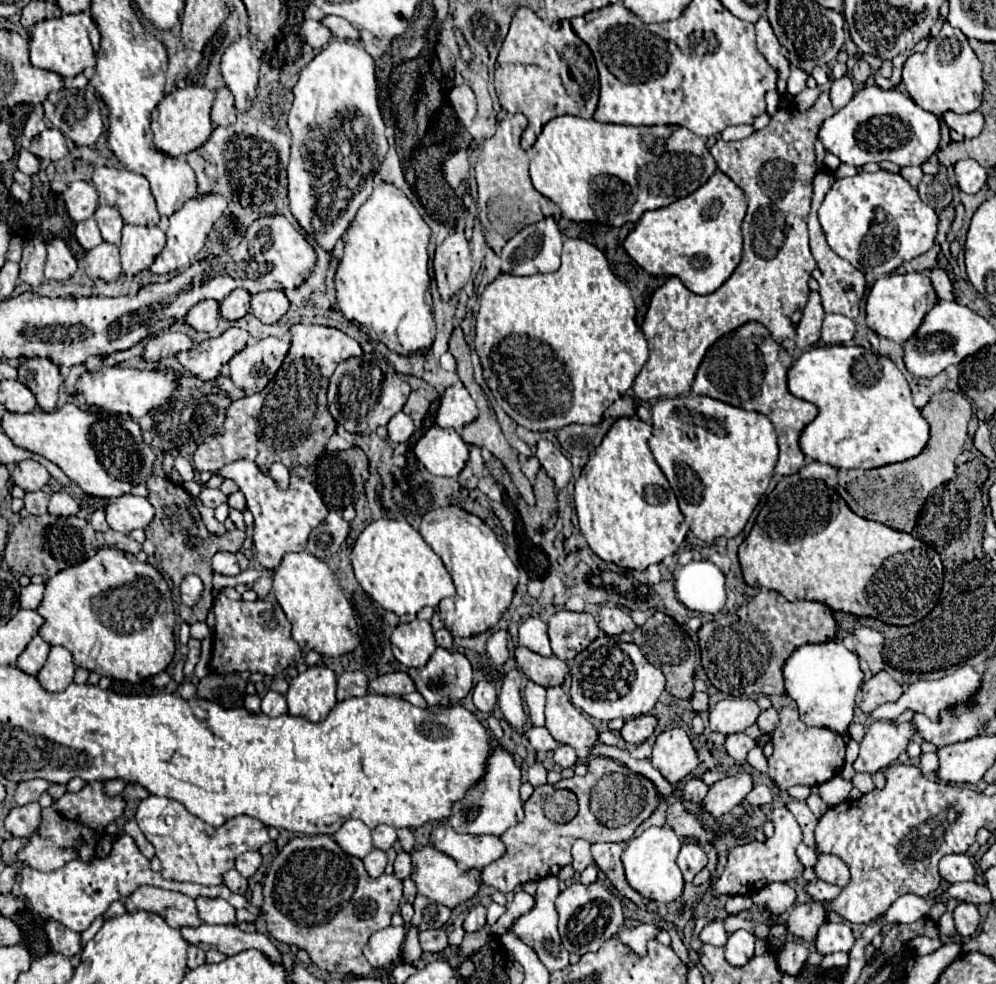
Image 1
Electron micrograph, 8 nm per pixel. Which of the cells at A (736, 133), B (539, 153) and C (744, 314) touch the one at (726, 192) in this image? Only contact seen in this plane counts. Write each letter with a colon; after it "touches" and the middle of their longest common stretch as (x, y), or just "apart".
A: apart
B: touches (677, 199)
C: touches (708, 292)

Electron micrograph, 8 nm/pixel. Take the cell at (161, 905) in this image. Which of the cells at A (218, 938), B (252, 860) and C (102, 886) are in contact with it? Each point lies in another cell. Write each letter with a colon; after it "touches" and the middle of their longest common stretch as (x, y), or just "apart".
A: touches (189, 925)
B: apart
C: touches (161, 888)

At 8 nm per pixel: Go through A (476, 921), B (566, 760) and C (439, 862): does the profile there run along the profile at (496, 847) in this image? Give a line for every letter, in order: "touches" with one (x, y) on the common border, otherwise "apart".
A: apart
B: apart
C: touches (452, 858)

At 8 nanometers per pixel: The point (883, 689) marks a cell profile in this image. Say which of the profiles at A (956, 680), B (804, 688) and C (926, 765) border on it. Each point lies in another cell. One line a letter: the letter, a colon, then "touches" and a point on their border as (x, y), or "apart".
A: touches (889, 701)
B: touches (859, 693)
C: apart

